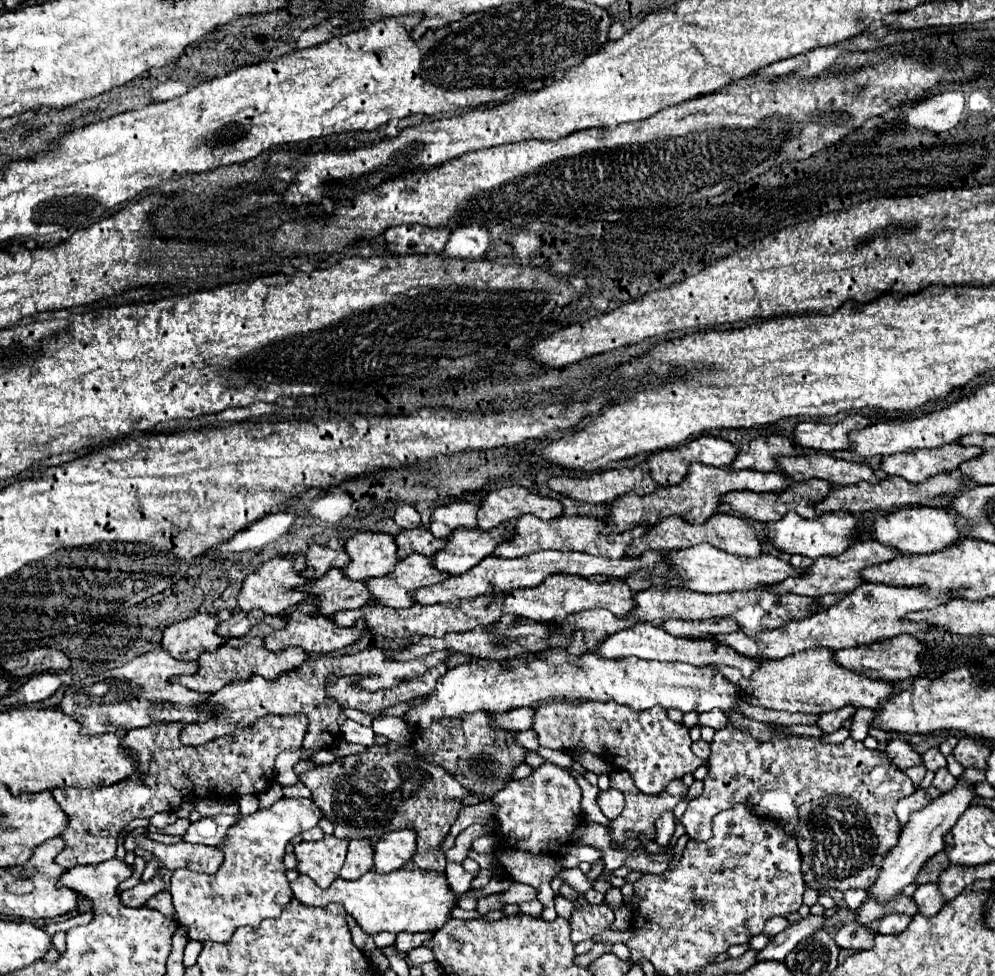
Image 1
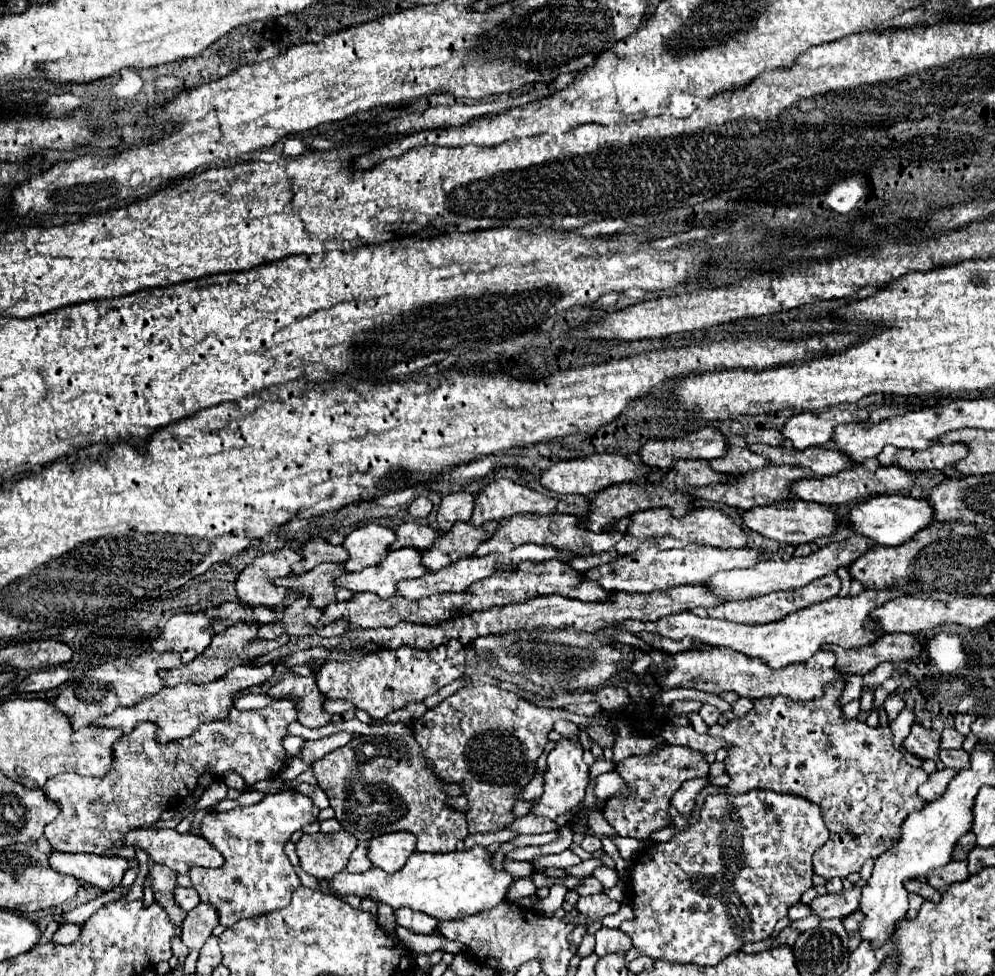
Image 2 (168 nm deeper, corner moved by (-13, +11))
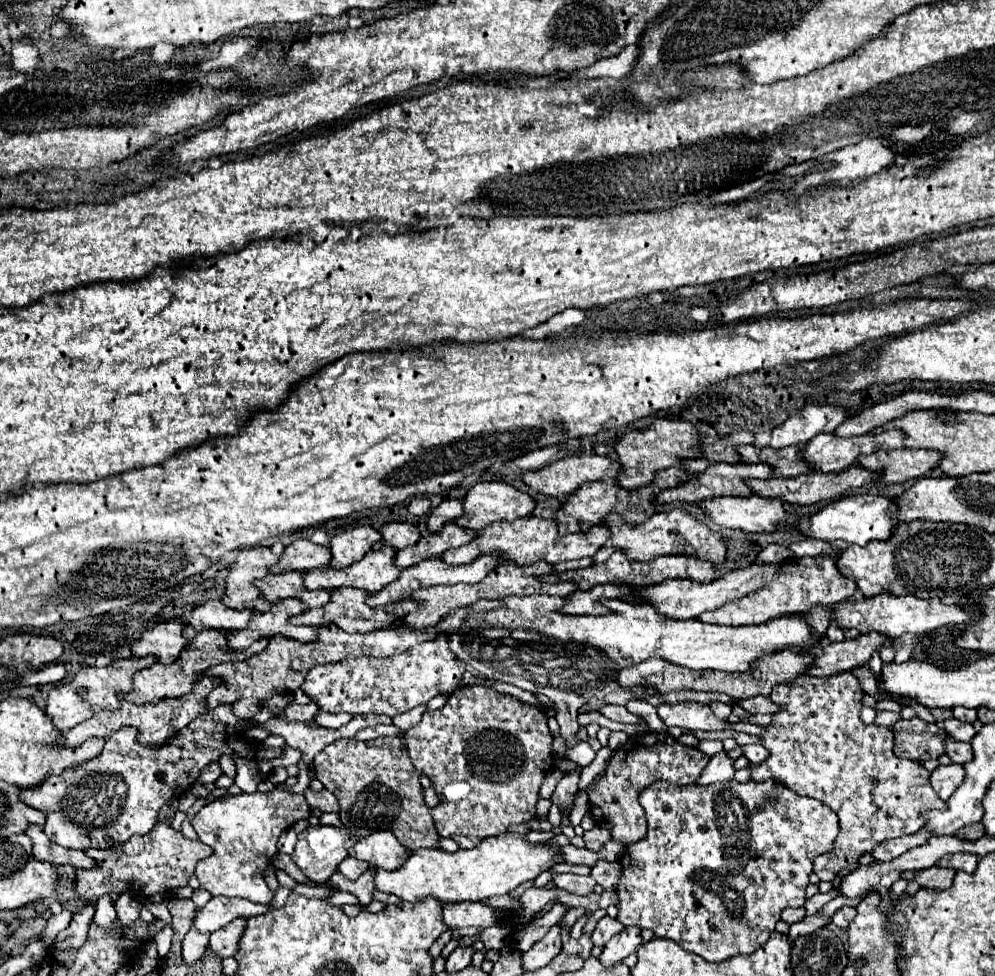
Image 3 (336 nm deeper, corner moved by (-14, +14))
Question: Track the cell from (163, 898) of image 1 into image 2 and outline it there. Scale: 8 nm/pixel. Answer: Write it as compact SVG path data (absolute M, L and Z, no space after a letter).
M175 885L175 903L183 909L183 911L191 911L197 903L199 903L199 895L193 887L181 887L181 885Z

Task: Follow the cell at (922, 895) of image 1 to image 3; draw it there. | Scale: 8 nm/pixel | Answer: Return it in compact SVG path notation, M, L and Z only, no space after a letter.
M950 854L938 862L938 866L944 868L954 868L954 870L964 870L964 872L974 872L978 866L978 856L974 854Z

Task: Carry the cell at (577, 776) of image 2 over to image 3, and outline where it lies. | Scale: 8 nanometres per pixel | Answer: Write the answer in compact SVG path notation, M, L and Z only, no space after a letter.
M508 596L502 600L502 606L496 610L488 610L482 614L468 612L462 626L448 634L450 650L458 660L470 664L480 676L490 680L514 684L532 694L544 694L550 698L556 720L560 724L560 734L566 738L568 748L578 744L578 710L590 698L594 698L596 690L604 690L610 684L612 676L618 670L640 664L648 658L662 658L678 666L686 666L690 670L722 670L722 672L746 672L752 662L760 656L778 652L780 646L814 646L818 640L812 638L812 630L802 616L780 616L770 622L758 626L716 626L702 624L700 620L672 620L662 618L662 614L654 614L652 606L646 604L628 604L620 600L606 600L604 606L610 610L604 616L570 616L558 612L564 604L560 596Z

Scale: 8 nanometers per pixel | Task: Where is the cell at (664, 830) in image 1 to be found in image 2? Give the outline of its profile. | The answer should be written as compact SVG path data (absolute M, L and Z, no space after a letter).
M691 779L685 785L681 785L681 789L673 795L671 805L679 811L679 813L691 813L693 805L695 805L695 795L709 783L709 779Z

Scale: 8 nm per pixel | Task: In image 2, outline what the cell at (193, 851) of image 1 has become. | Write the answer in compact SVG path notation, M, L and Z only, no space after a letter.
M133 829L125 835L125 845L131 847L143 847L155 863L165 863L177 873L187 873L187 867L199 865L199 867L221 867L223 855L209 845L209 841L201 835L193 833L177 833L175 829Z

